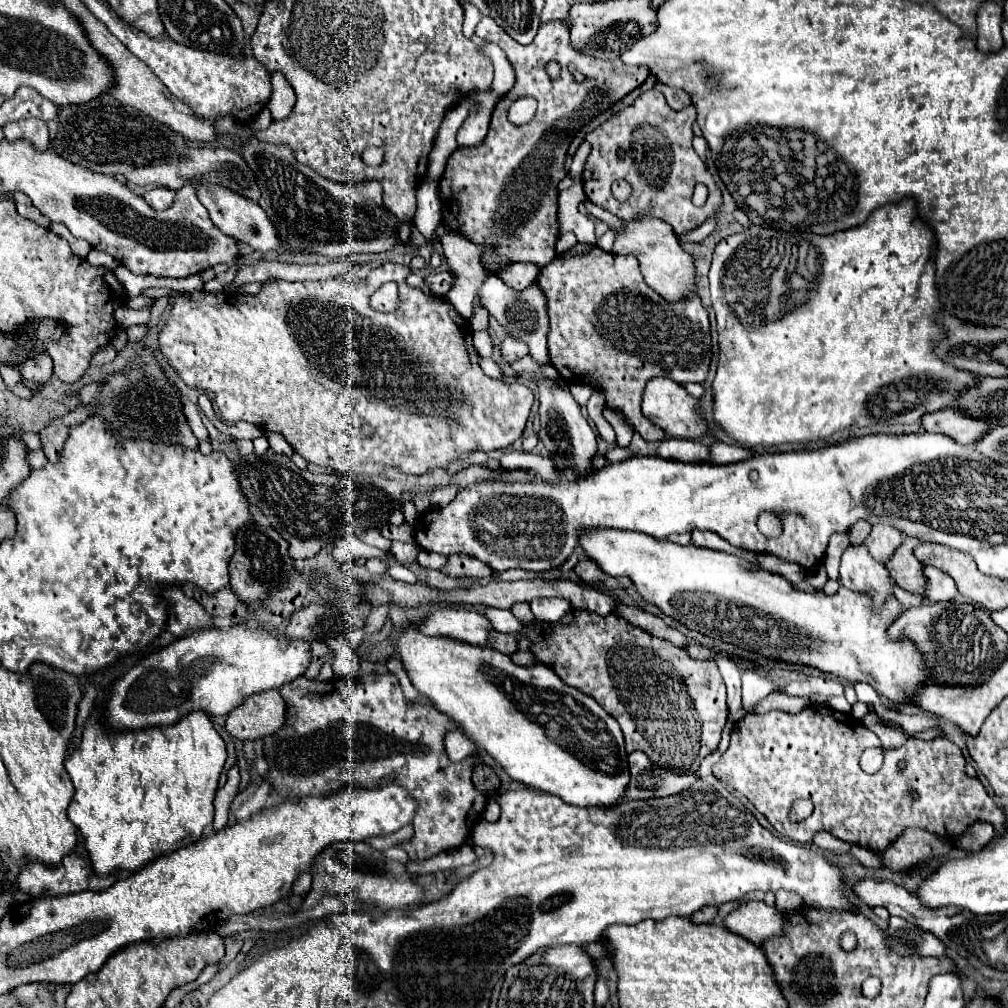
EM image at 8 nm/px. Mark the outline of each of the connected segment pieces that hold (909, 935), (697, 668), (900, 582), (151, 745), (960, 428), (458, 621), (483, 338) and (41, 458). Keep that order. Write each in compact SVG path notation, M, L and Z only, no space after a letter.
M900 917L888 919L884 937L900 957L946 957L946 945L936 935Z
M570 609L560 621L544 623L536 621L526 627L526 637L532 641L532 653L540 663L554 669L558 677L578 691L594 697L606 713L610 713L626 739L626 753L642 751L658 767L672 769L676 773L698 773L700 761L718 749L722 729L726 725L726 687L716 665L702 665L690 661L680 647L670 641L652 637L650 633L632 627L624 619L614 615L598 617L584 609Z
M905 537L902 545L896 549L894 557L886 563L886 569L890 571L890 577L894 579L894 583L914 595L920 595L922 601L926 601L926 575L922 571L922 563L914 557L914 547L920 544L919 539L913 537Z
M94 709L92 711L92 717L86 721L84 725L84 733L82 733L82 741L80 745L76 747L76 751L66 759L66 771L72 779L72 785L74 785L74 797L72 797L72 803L68 807L68 819L76 825L78 833L82 835L84 839L84 847L90 855L90 865L92 865L92 871L98 875L98 877L110 877L118 871L128 871L128 873L134 873L138 871L140 867L148 865L150 861L162 857L162 855L168 855L168 853L174 853L182 847L188 847L192 843L196 843L204 831L210 827L212 823L212 815L214 815L214 807L212 807L212 801L214 801L214 795L216 795L216 789L218 789L218 779L220 779L220 773L222 773L222 767L224 767L224 761L226 761L226 747L224 747L224 741L222 737L216 733L210 717L206 713L188 713L184 717L184 721L178 721L176 725L170 725L170 727L158 727L158 729L144 729L144 731L126 731L126 733L118 733L118 731L110 731L110 729L104 729L100 725L100 719L98 719L98 711Z
M954 409L926 413L920 419L922 433L942 433L960 445L974 443L976 439L980 439L986 433L986 429L988 429L986 423L962 417L962 413L954 413Z
M452 609L452 611L436 611L418 623L422 633L426 635L446 635L452 639L460 639L472 645L488 647L488 635L492 633L492 623L478 615L476 611Z
M474 331L474 347L480 353L480 357L492 355L492 337L488 331Z
M30 451L28 455L26 455L26 461L28 461L28 465L30 465L30 469L40 469L40 467L44 467L46 465L46 455L42 453L42 451Z

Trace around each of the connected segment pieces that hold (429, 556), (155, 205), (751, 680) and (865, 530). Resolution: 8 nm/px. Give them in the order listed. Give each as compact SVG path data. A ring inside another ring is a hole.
M420 551L418 555L418 563L426 569L434 569L434 571L440 571L444 573L444 567L446 567L446 557L444 555L438 555L438 553L428 553L428 551Z
M156 187L148 193L144 193L144 201L154 209L154 211L166 211L172 201L174 201L174 191L166 187Z
M742 673L742 707L746 713L752 713L752 709L772 691L776 691L778 685L772 681L766 681L762 677L754 677L754 673Z
M858 521L850 531L848 531L848 537L850 537L850 543L864 543L864 539L870 535L870 525L866 521Z

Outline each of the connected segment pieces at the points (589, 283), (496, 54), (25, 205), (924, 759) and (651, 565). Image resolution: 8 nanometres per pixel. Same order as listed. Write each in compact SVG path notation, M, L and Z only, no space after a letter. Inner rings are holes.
M576 245L570 251L554 257L550 265L542 267L538 277L548 299L550 337L548 351L550 363L566 383L592 385L606 397L606 405L622 413L646 441L660 441L666 435L662 429L652 425L640 411L640 395L644 383L652 377L670 377L674 381L696 381L706 379L710 367L710 323L708 313L700 303L700 295L694 293L682 303L664 301L654 289L650 289L642 277L640 263L628 255L620 257L608 253L596 245Z
M480 45L482 53L490 59L492 67L494 67L494 81L492 81L492 91L498 93L500 97L506 95L512 85L514 85L514 69L508 61L508 57L504 55L504 51L500 47L492 47L492 45Z
M14 193L14 203L16 203L16 211L24 217L24 219L30 219L42 227L50 227L50 221L38 213L38 209L30 203L30 199L24 195L24 193Z
M808 705L800 713L752 713L736 723L730 747L714 765L714 775L734 791L742 793L780 835L800 843L810 843L816 831L828 831L846 843L880 853L908 827L922 827L934 835L954 839L956 835L964 833L976 819L992 823L994 829L1002 833L1006 819L1002 809L990 799L988 791L978 779L966 775L964 755L952 741L944 737L930 741L908 737L902 747L884 749L884 765L874 775L864 773L858 765L862 751L868 747L880 747L880 739L852 715L834 711L824 705ZM900 761L906 761L904 771L898 771ZM796 799L808 799L814 803L812 815L800 823L794 823L788 817L788 811Z
M622 529L580 531L578 547L582 549L582 555L594 561L604 573L612 577L628 575L640 597L656 605L664 615L712 639L732 643L734 647L742 647L746 651L756 651L770 659L802 663L818 667L826 673L846 677L850 681L864 681L894 703L904 703L904 695L910 695L920 685L932 681L930 675L924 673L922 655L918 653L918 649L914 649L910 641L902 639L898 643L892 643L886 637L886 629L902 611L900 603L894 597L888 599L882 613L876 613L866 593L856 593L846 587L840 587L836 595L824 595L822 591L812 591L812 593L798 591L782 577L770 575L762 571L758 565L750 565L740 557L722 551L712 551L706 547L694 547L694 545L680 547L676 543L646 537L644 533L636 531L622 531Z

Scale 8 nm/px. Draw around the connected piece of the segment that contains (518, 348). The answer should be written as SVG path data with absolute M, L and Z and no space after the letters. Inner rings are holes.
M506 337L500 345L500 357L502 357L502 363L506 363L506 365L514 363L516 359L524 357L526 353L528 353L526 345L522 345L522 341L518 341L514 337Z

